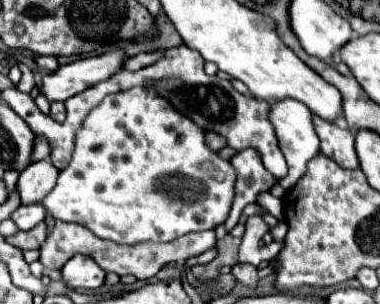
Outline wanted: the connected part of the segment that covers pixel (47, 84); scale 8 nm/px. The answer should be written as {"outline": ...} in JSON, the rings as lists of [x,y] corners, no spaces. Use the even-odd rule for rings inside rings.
{"outline":[[[110,50],[96,58],[76,60],[72,64],[60,66],[58,72],[50,72],[42,78],[42,96],[52,102],[66,102],[68,98],[84,92],[86,88],[108,80],[120,70],[124,56],[120,50]]]}

